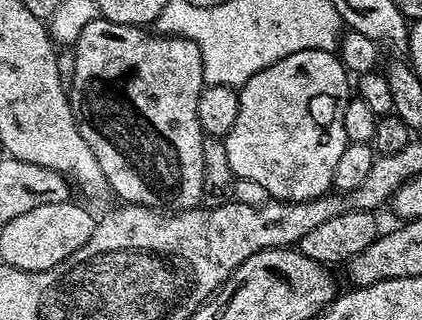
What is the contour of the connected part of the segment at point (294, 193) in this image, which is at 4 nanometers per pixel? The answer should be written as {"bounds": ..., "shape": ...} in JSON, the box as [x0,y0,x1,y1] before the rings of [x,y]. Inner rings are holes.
{"bounds":[224,48,351,202],"shape":[[[315,48],[312,50],[300,50],[296,54],[288,54],[288,58],[280,58],[280,62],[272,62],[272,66],[260,70],[260,74],[252,74],[252,78],[248,78],[248,82],[242,85],[238,93],[240,110],[236,114],[236,122],[232,122],[232,130],[224,138],[228,154],[228,163],[235,177],[239,180],[256,182],[257,185],[264,186],[270,200],[304,202],[305,200],[315,200],[318,196],[327,195],[327,193],[331,191],[334,182],[336,162],[340,159],[340,154],[344,152],[348,143],[346,135],[344,134],[342,115],[344,114],[344,106],[351,99],[351,77],[348,75],[341,59],[339,59],[334,52],[325,52],[324,50],[316,50]]]}

